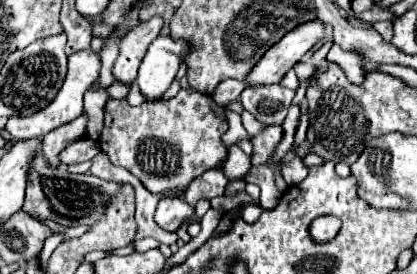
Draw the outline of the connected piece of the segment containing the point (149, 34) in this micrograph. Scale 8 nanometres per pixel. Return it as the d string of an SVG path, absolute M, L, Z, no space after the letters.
M153 17L147 23L135 25L121 41L119 41L119 57L113 65L113 79L123 85L131 85L135 81L139 63L147 53L147 47L159 35L163 27L161 17Z

